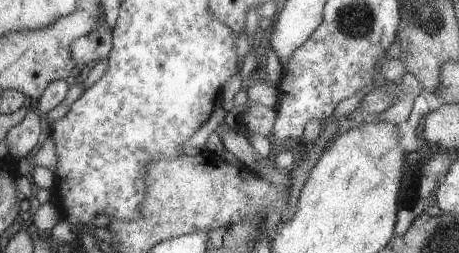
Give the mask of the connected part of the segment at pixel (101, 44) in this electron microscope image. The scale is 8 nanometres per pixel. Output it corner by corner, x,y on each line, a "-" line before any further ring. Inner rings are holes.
98,17
97,26
94,26
93,30
73,39
69,52
74,63
79,63
83,67
88,61
107,58
111,48
111,37
111,28
106,24
104,17

